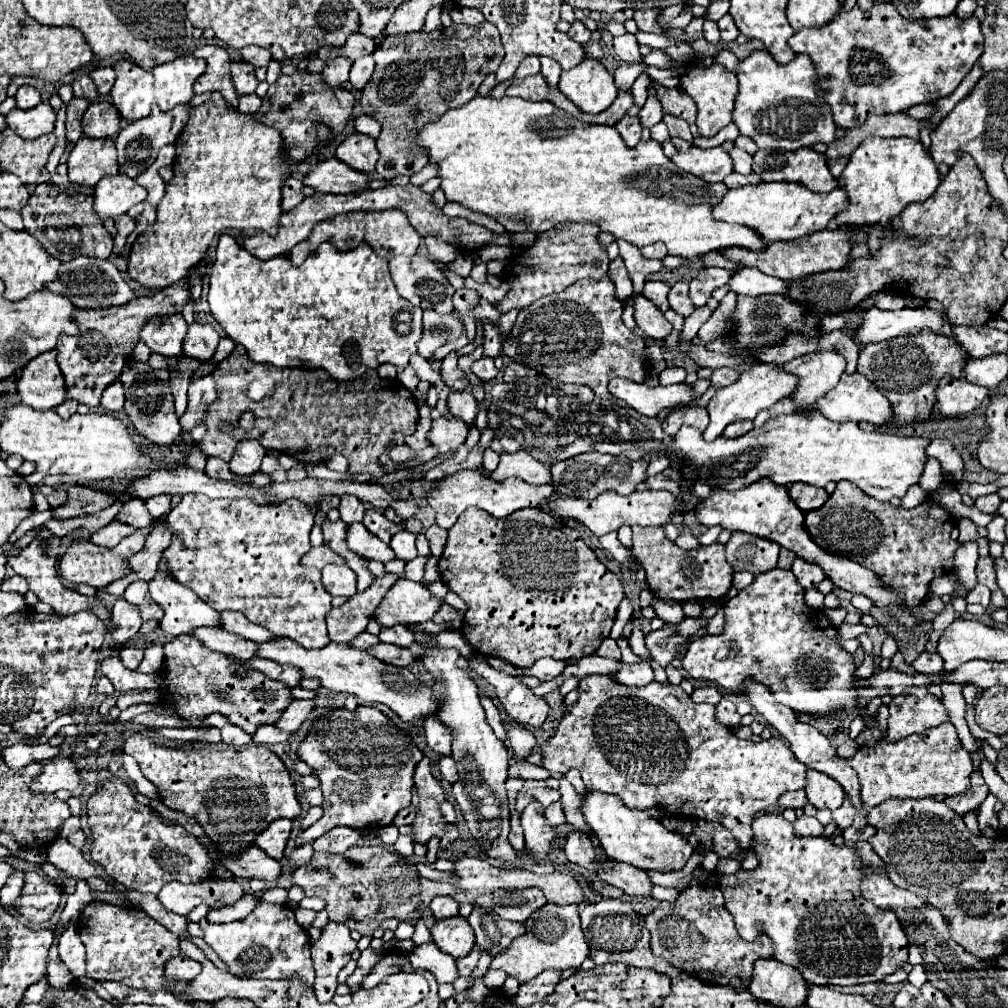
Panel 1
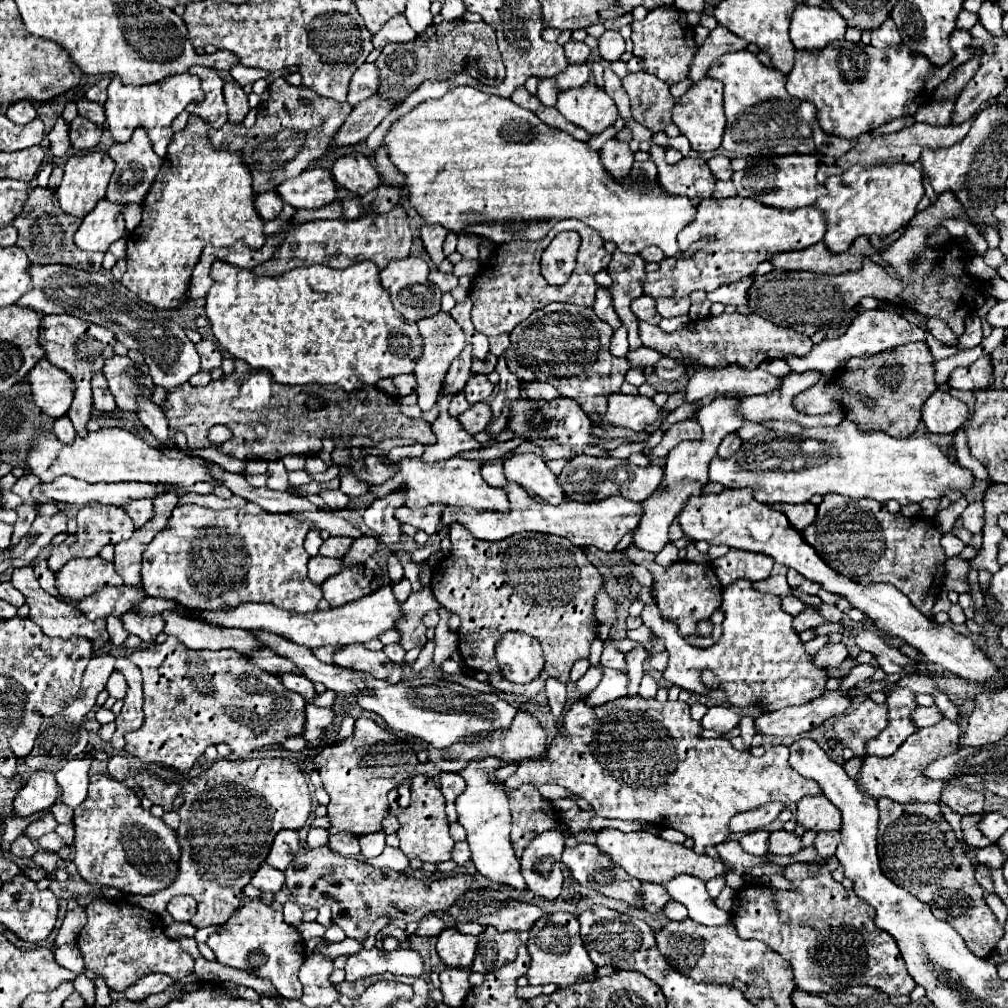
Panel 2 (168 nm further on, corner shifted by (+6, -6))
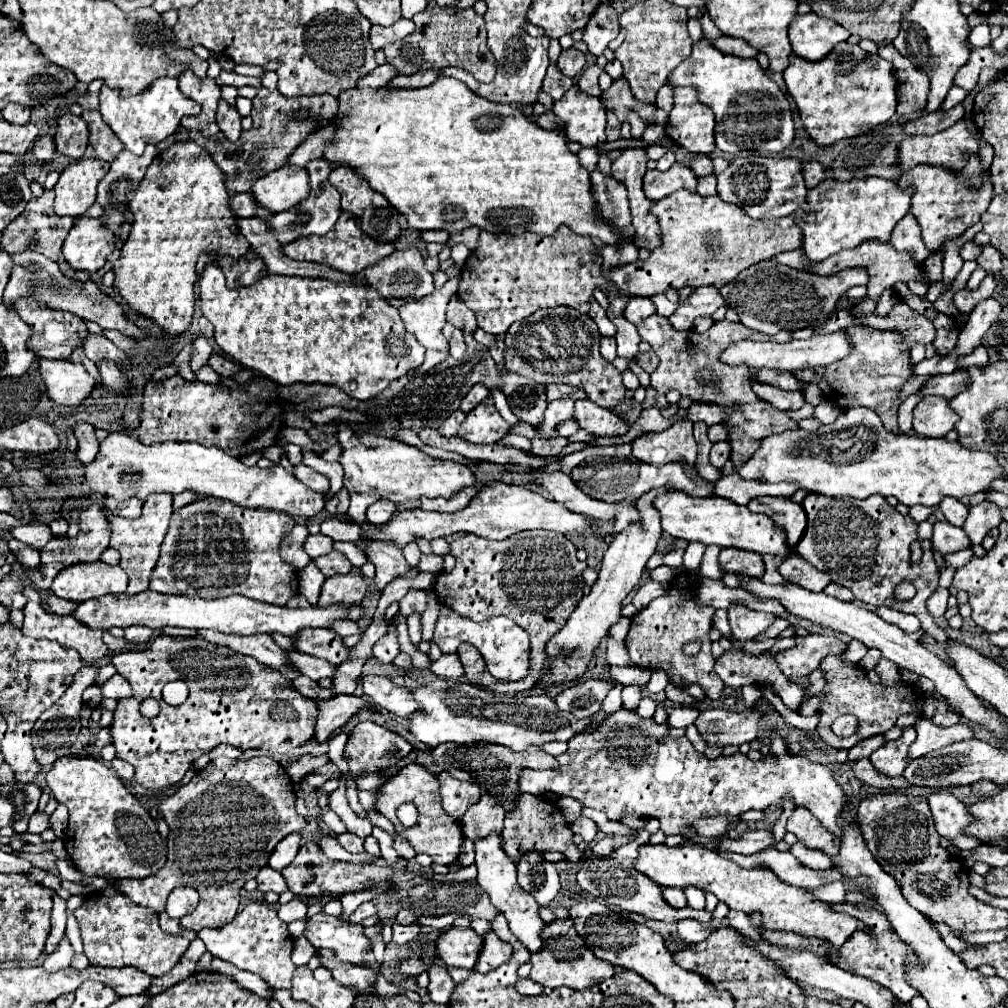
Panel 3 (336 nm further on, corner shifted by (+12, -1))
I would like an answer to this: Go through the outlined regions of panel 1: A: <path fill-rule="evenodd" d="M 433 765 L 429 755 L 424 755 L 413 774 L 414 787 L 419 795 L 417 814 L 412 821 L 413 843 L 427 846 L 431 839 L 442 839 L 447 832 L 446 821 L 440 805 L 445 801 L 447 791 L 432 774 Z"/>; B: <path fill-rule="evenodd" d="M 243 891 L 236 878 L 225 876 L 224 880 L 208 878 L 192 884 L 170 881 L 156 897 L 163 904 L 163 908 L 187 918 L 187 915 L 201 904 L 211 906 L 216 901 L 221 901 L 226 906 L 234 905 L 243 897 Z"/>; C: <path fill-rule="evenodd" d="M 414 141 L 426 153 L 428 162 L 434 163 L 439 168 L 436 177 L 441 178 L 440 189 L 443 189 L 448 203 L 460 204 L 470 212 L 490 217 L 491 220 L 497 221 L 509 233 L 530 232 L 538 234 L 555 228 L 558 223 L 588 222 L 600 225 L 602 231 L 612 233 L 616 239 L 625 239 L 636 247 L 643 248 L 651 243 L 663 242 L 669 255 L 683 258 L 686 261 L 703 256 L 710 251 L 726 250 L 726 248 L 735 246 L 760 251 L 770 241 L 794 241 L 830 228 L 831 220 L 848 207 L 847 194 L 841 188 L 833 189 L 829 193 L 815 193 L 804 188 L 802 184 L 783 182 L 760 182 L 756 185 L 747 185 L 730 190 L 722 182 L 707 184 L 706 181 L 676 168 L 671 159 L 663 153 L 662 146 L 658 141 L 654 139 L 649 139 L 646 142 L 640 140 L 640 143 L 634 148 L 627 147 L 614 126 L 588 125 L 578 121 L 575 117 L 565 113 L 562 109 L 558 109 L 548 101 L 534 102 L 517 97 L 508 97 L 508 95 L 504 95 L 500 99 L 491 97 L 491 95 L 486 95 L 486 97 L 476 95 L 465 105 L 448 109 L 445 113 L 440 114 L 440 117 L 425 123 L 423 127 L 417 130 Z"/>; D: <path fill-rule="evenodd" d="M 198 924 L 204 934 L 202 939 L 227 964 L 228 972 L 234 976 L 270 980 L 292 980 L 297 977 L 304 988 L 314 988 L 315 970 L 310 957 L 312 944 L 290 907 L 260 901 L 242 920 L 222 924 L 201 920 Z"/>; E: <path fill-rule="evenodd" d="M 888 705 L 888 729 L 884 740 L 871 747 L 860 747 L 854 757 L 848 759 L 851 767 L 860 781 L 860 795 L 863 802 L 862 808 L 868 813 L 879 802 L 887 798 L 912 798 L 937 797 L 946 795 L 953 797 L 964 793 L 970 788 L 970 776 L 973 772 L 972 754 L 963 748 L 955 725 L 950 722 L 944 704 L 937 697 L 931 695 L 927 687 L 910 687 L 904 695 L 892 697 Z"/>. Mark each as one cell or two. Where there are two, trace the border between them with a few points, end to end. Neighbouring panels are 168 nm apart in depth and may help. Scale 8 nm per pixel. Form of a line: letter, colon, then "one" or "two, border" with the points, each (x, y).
A: one
B: one
C: two, border (728, 190), (710, 209), (711, 215), (716, 220), (743, 224), (767, 242)
D: one
E: two, border (949, 721), (943, 721), (923, 732), (909, 734), (896, 742), (883, 740)

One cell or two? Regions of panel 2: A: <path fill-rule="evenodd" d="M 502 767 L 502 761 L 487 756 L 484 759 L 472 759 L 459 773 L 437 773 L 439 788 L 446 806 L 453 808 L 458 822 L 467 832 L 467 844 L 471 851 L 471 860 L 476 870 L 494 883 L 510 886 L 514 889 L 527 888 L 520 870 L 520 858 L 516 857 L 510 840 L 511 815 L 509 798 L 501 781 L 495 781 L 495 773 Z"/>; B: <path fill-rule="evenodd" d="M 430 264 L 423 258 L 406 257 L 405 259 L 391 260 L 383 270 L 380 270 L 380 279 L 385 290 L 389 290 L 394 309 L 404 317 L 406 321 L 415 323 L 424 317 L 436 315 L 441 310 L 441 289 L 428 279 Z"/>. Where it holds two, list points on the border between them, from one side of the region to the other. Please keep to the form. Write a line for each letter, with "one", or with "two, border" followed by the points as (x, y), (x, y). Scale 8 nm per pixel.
A: two, border (459, 772), (465, 785), (456, 797), (453, 807)
B: one

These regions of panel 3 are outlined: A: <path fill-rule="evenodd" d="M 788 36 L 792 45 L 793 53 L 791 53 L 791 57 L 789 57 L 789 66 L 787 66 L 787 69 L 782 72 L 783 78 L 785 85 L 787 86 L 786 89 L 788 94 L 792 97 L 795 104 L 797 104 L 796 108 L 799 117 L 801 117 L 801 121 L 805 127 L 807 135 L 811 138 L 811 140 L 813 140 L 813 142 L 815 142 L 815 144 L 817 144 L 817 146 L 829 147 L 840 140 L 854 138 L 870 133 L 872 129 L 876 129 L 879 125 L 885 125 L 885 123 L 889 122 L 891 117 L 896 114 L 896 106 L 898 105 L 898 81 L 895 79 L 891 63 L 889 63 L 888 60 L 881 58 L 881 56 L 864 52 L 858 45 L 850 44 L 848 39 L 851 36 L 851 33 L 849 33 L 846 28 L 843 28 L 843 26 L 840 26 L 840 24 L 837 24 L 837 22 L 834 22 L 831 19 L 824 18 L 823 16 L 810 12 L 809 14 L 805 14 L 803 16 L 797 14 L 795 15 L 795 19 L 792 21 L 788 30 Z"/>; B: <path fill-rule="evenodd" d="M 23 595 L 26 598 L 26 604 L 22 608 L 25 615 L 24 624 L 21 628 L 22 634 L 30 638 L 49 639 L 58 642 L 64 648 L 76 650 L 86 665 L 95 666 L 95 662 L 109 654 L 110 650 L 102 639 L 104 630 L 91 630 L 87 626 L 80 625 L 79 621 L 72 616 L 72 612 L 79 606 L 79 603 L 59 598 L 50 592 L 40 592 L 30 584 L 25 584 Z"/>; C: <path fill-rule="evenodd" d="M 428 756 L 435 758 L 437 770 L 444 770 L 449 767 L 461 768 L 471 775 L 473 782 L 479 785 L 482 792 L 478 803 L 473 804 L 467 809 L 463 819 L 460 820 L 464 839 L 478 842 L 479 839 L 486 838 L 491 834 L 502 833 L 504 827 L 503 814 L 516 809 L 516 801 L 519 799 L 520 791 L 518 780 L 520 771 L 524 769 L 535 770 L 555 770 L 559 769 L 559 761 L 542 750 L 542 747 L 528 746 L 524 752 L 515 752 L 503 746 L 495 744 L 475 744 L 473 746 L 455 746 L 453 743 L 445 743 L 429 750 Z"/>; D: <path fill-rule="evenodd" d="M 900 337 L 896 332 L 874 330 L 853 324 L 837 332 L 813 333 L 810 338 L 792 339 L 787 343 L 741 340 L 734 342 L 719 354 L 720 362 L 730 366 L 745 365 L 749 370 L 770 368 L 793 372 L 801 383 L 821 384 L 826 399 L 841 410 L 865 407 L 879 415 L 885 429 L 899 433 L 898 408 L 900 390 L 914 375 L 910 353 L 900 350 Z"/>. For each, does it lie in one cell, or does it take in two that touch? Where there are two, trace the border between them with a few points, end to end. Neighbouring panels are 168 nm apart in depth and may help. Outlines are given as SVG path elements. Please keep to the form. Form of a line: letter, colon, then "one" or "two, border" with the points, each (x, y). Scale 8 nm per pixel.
A: two, border (847, 41), (837, 43), (826, 56), (816, 61), (809, 61), (793, 53)
B: two, border (43, 592), (41, 604), (48, 611), (71, 615)
C: two, border (482, 793), (486, 792), (494, 795), (498, 799), (498, 804), (503, 813)
D: two, border (843, 330), (851, 347), (848, 354), (830, 364), (801, 368), (793, 372)

